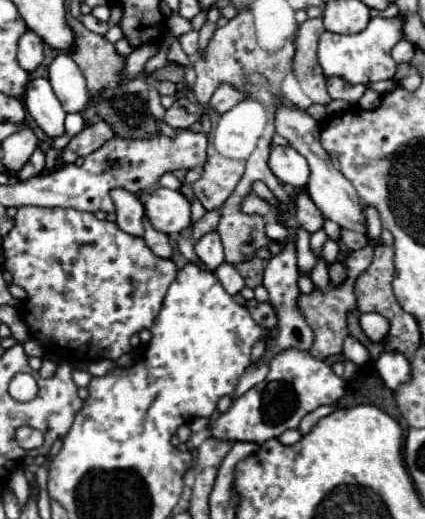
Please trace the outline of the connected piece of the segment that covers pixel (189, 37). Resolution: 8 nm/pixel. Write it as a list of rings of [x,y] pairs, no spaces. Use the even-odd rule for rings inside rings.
[[[191,30],[191,32],[185,32],[185,34],[181,34],[179,36],[179,44],[181,44],[181,48],[183,48],[183,52],[187,54],[187,56],[195,56],[197,54],[197,32],[195,30]]]

